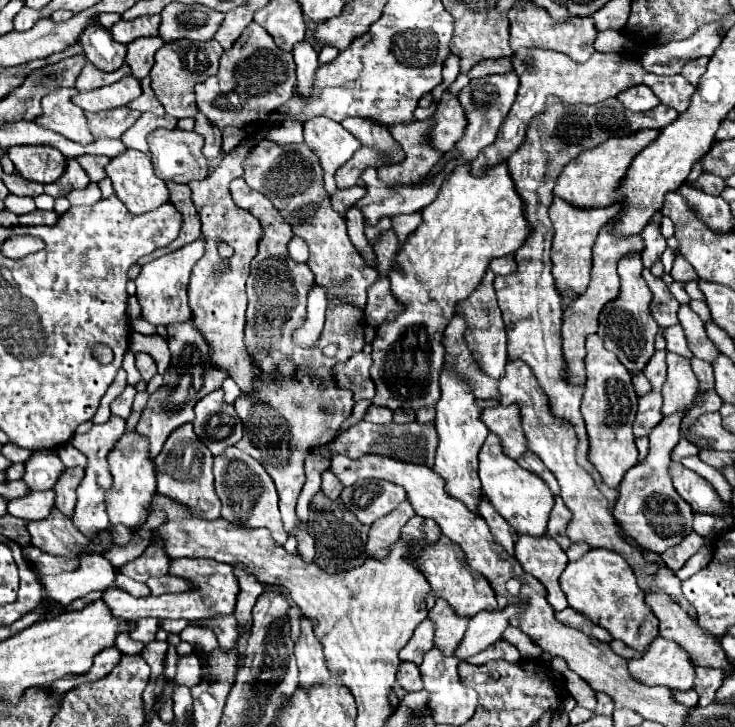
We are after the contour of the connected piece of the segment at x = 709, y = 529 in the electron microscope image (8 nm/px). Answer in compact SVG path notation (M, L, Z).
M695 514L693 528L695 528L695 532L701 534L701 536L715 534L715 518L713 518L713 516L703 516L703 514Z

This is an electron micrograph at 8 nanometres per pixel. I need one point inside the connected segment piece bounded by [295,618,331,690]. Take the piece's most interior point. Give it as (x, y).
(308, 652)

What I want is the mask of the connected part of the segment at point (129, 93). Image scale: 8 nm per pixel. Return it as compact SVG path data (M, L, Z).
M129 76L113 86L77 92L71 100L73 100L73 104L77 104L79 108L83 108L87 112L105 112L105 110L113 110L117 106L123 106L140 95L140 81Z

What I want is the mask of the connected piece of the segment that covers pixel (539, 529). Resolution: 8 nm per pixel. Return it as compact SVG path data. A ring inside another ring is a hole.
M489 432L479 452L479 478L481 478L483 494L495 506L495 510L511 524L515 532L533 534L533 536L545 534L549 512L555 504L549 486L539 476L531 474L529 470L523 470L515 460L511 460L503 452L501 438L493 432Z

